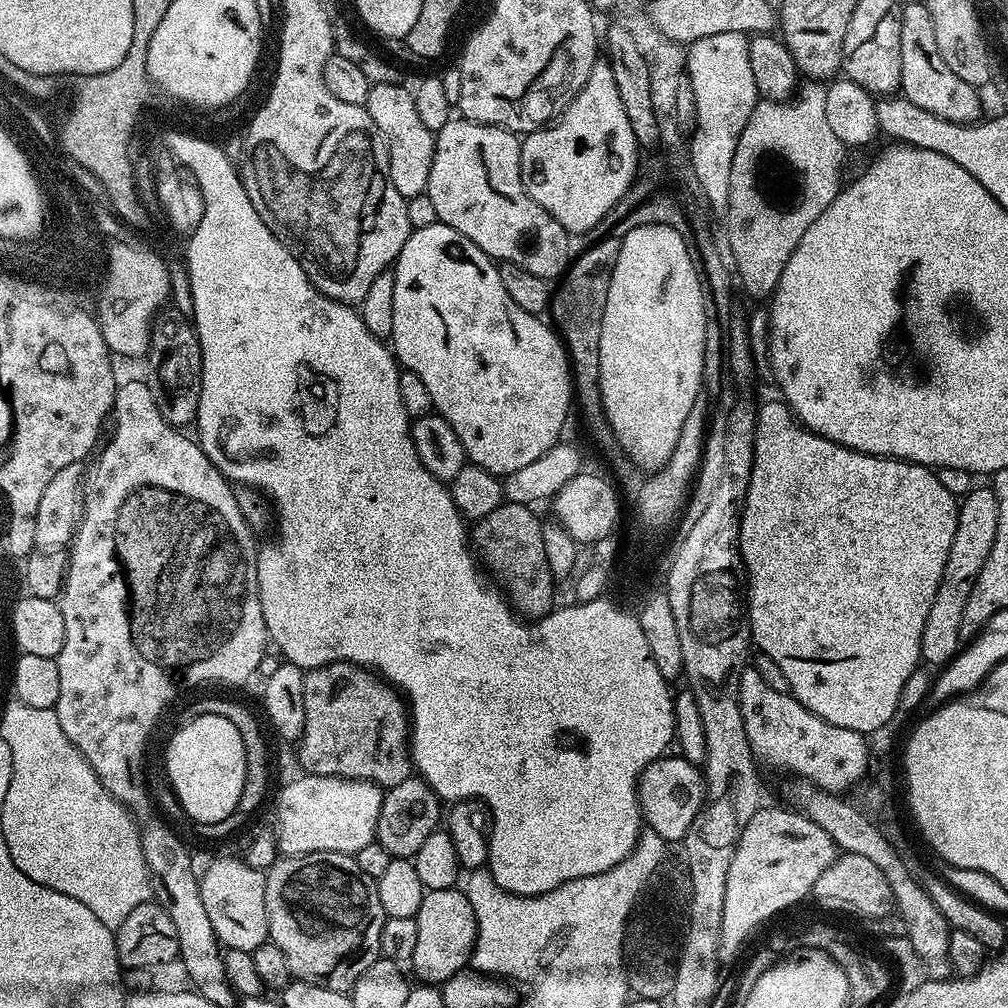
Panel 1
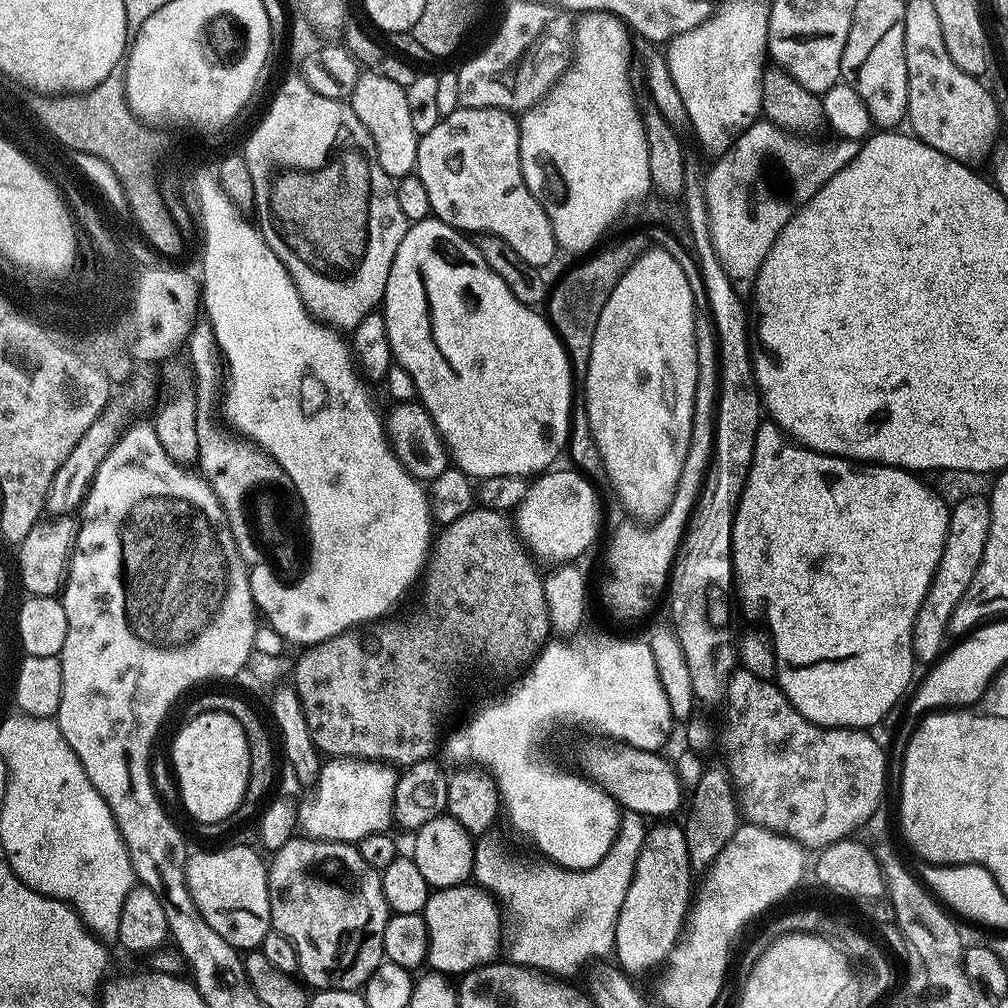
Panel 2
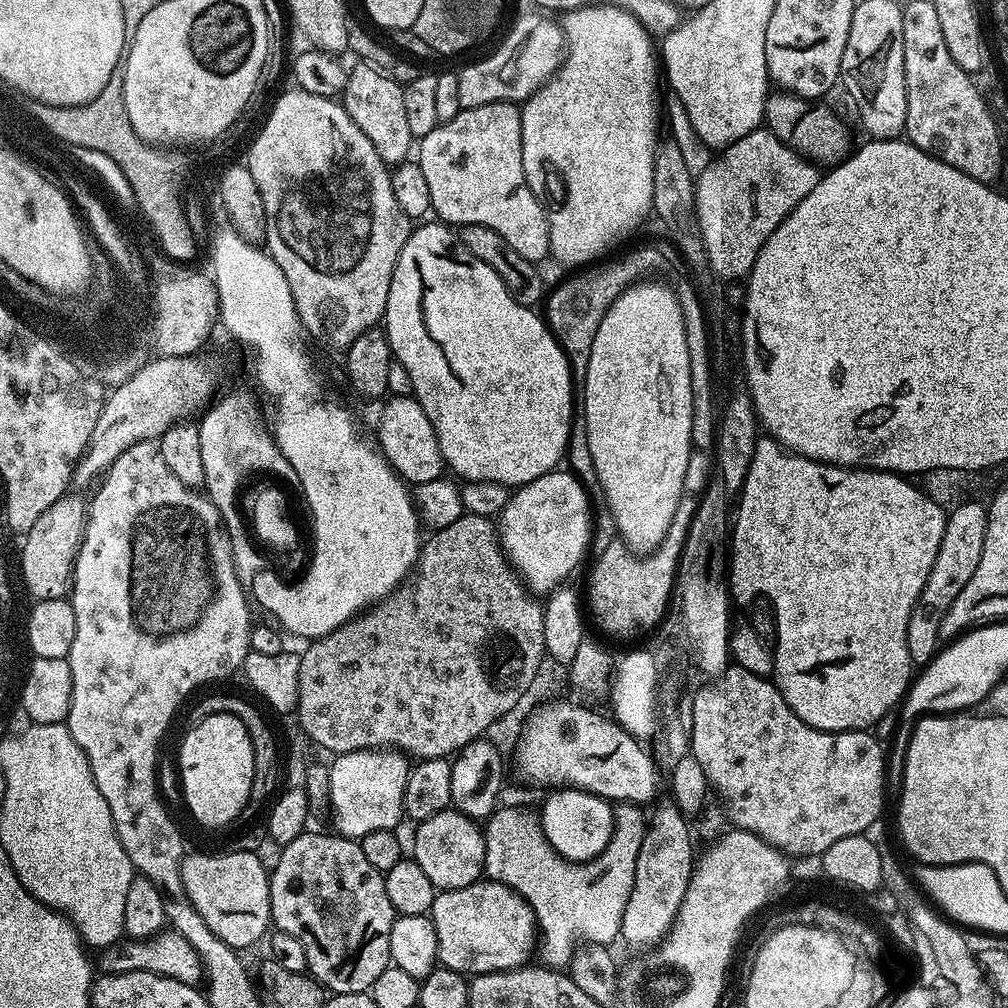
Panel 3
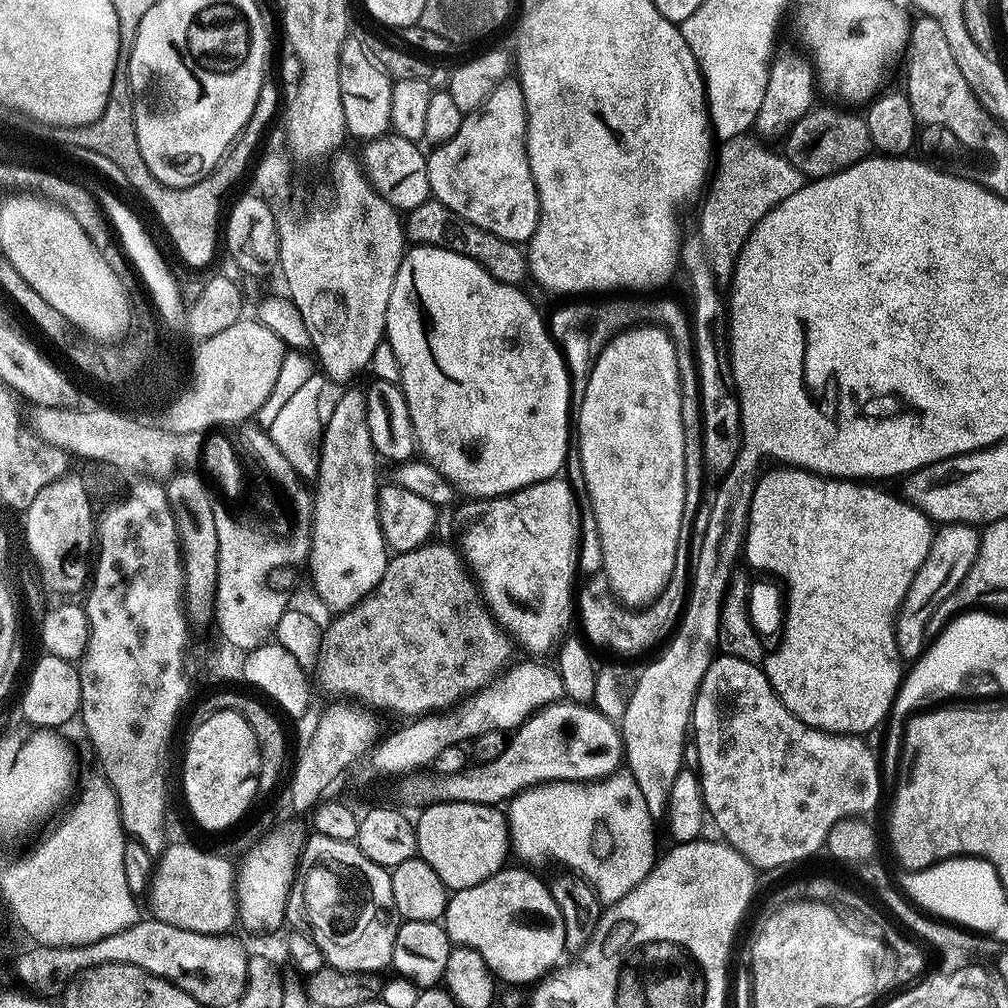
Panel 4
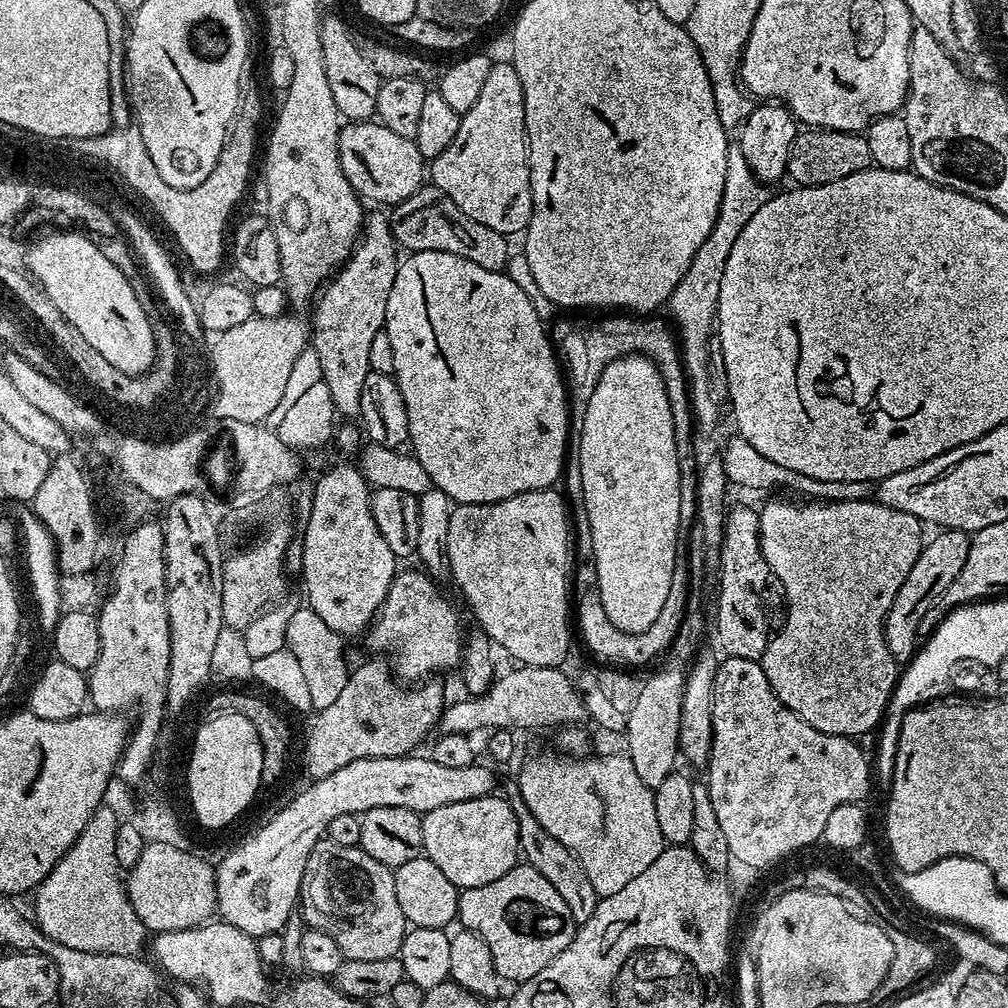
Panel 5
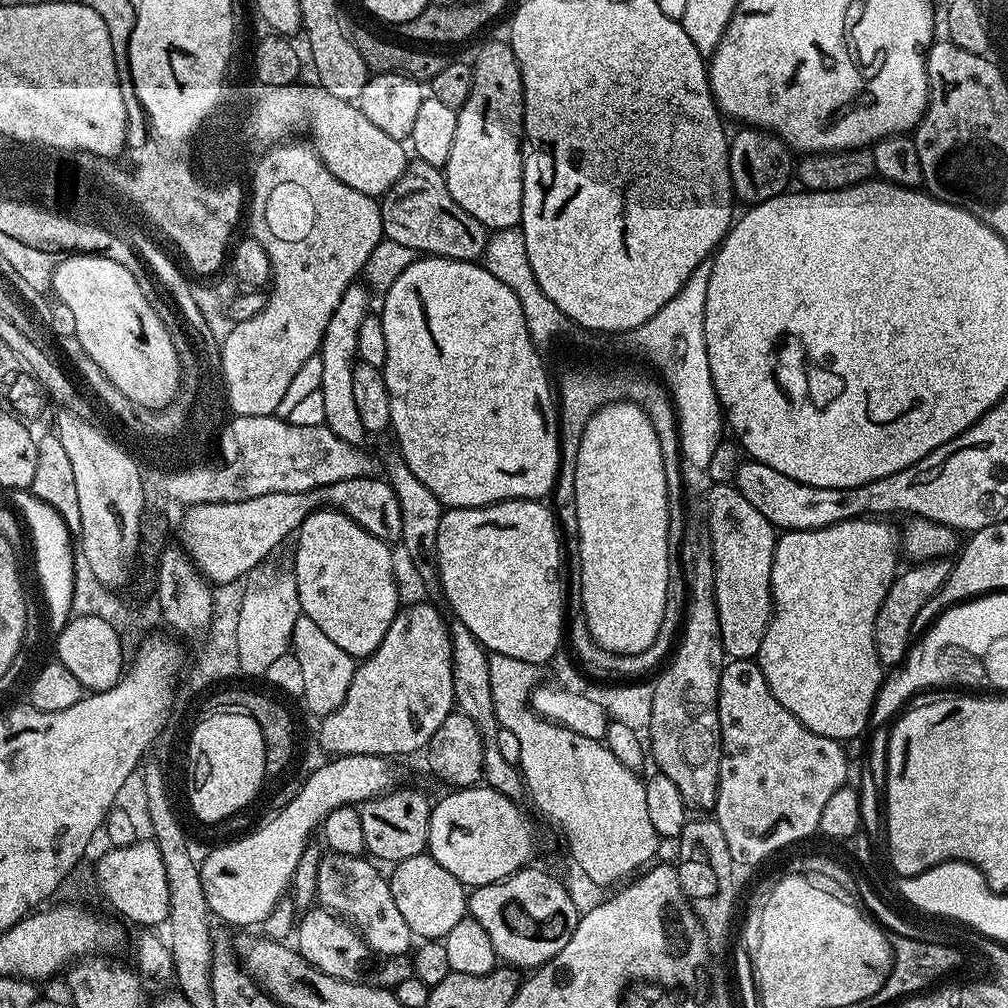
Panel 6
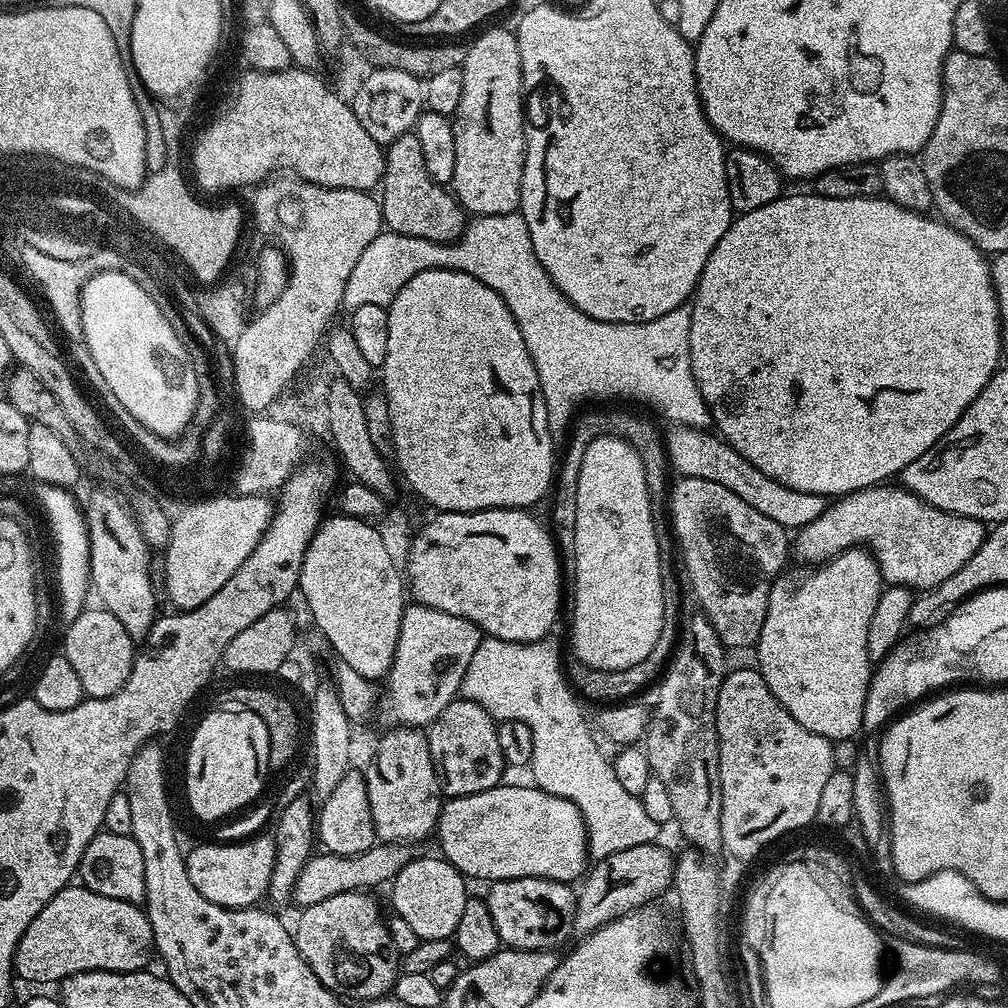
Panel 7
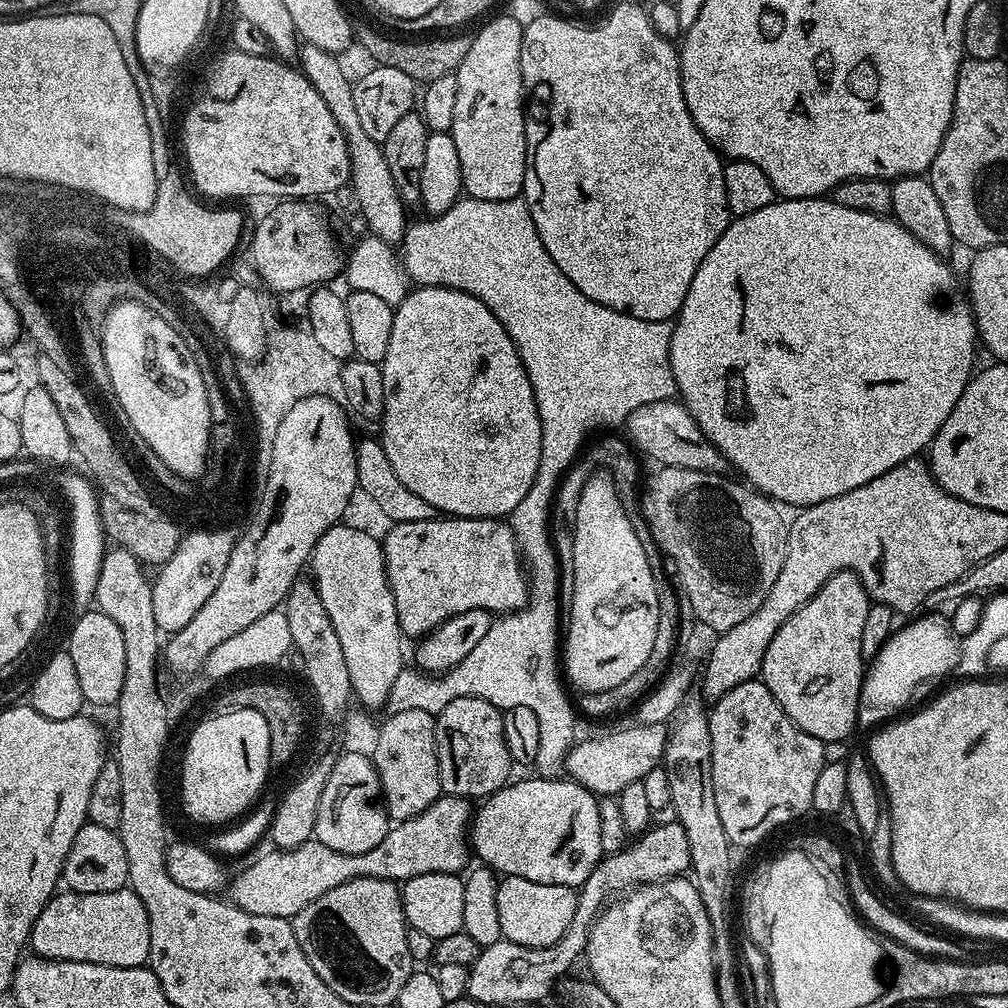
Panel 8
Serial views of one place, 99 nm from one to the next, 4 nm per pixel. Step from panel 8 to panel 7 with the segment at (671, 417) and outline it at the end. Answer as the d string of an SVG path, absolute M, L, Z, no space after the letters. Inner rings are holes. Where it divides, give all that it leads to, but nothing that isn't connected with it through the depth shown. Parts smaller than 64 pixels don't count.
M681 424L669 427L669 429L669 432L666 432L663 437L663 441L673 473L680 472L676 474L681 477L706 478L706 482L718 482L718 486L726 486L726 490L738 494L738 498L742 498L742 502L746 502L746 506L754 506L754 510L758 510L758 514L766 514L766 518L778 522L778 526L782 526L785 530L805 528L810 522L814 522L814 518L818 518L818 514L824 512L825 497L818 494L806 494L802 490L790 490L790 486L782 486L778 482L774 482L774 478L770 478L770 474L762 474L762 470L758 470L758 466L746 462L746 458L742 458L742 454L738 454L738 450L730 447L719 435L707 436L709 434L707 431L699 428L687 428Z

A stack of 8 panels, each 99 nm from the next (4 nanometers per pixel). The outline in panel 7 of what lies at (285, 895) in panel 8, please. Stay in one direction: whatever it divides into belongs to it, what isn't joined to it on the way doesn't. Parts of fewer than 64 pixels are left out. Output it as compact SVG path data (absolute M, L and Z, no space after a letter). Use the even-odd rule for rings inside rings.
M377 842L370 850L362 854L336 856L327 850L309 857L297 878L294 895L295 903L300 903L301 909L314 906L318 902L326 902L326 898L334 898L334 894L343 892L358 892L361 890L376 890L379 884L387 885L406 866L410 859L410 848L406 844L386 844Z

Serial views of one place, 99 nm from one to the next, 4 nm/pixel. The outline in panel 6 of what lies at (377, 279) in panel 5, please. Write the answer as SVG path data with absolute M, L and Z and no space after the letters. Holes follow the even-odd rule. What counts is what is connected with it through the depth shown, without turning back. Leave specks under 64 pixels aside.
M353 282L346 294L342 294L342 302L338 302L338 310L330 318L330 326L326 326L326 334L320 343L319 356L322 358L322 382L320 392L323 406L326 409L324 424L335 436L351 444L363 445L366 433L362 426L362 418L358 414L358 406L354 402L354 374L352 368L358 362L358 326L370 315L368 308L370 292L363 283Z

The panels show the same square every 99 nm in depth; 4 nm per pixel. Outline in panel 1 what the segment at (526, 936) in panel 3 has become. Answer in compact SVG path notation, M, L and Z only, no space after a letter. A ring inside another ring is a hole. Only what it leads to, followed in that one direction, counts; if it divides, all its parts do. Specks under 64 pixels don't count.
M459 887L425 891L422 906L418 906L418 914L414 919L418 926L418 942L414 946L410 968L416 971L415 979L439 986L455 972L465 971L476 946L476 919L463 891Z

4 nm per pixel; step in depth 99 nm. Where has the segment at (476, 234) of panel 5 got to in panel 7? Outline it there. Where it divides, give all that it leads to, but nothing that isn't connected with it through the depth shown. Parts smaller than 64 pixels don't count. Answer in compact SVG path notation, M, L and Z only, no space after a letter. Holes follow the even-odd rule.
M415 131L402 134L402 138L398 138L394 143L387 145L384 153L384 179L382 181L382 189L384 193L379 193L378 199L380 202L380 213L384 215L383 227L390 232L397 232L403 236L409 236L410 238L426 238L430 242L438 242L439 244L450 244L453 240L457 240L458 237L464 233L466 227L466 213L463 208L460 207L455 195L451 191L446 190L445 185L436 184L434 178L430 178L430 170L426 170L426 158L422 158L422 146L418 143Z

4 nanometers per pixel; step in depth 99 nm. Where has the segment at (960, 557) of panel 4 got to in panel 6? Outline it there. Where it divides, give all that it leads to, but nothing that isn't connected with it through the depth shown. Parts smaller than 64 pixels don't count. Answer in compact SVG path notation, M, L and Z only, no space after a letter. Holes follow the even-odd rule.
M941 558L935 562L920 562L897 575L890 586L886 598L882 598L882 606L878 610L878 618L874 618L874 646L878 650L878 658L885 669L891 670L904 661L908 649L913 643L912 627L918 610L938 594L938 590L946 582L952 564Z

